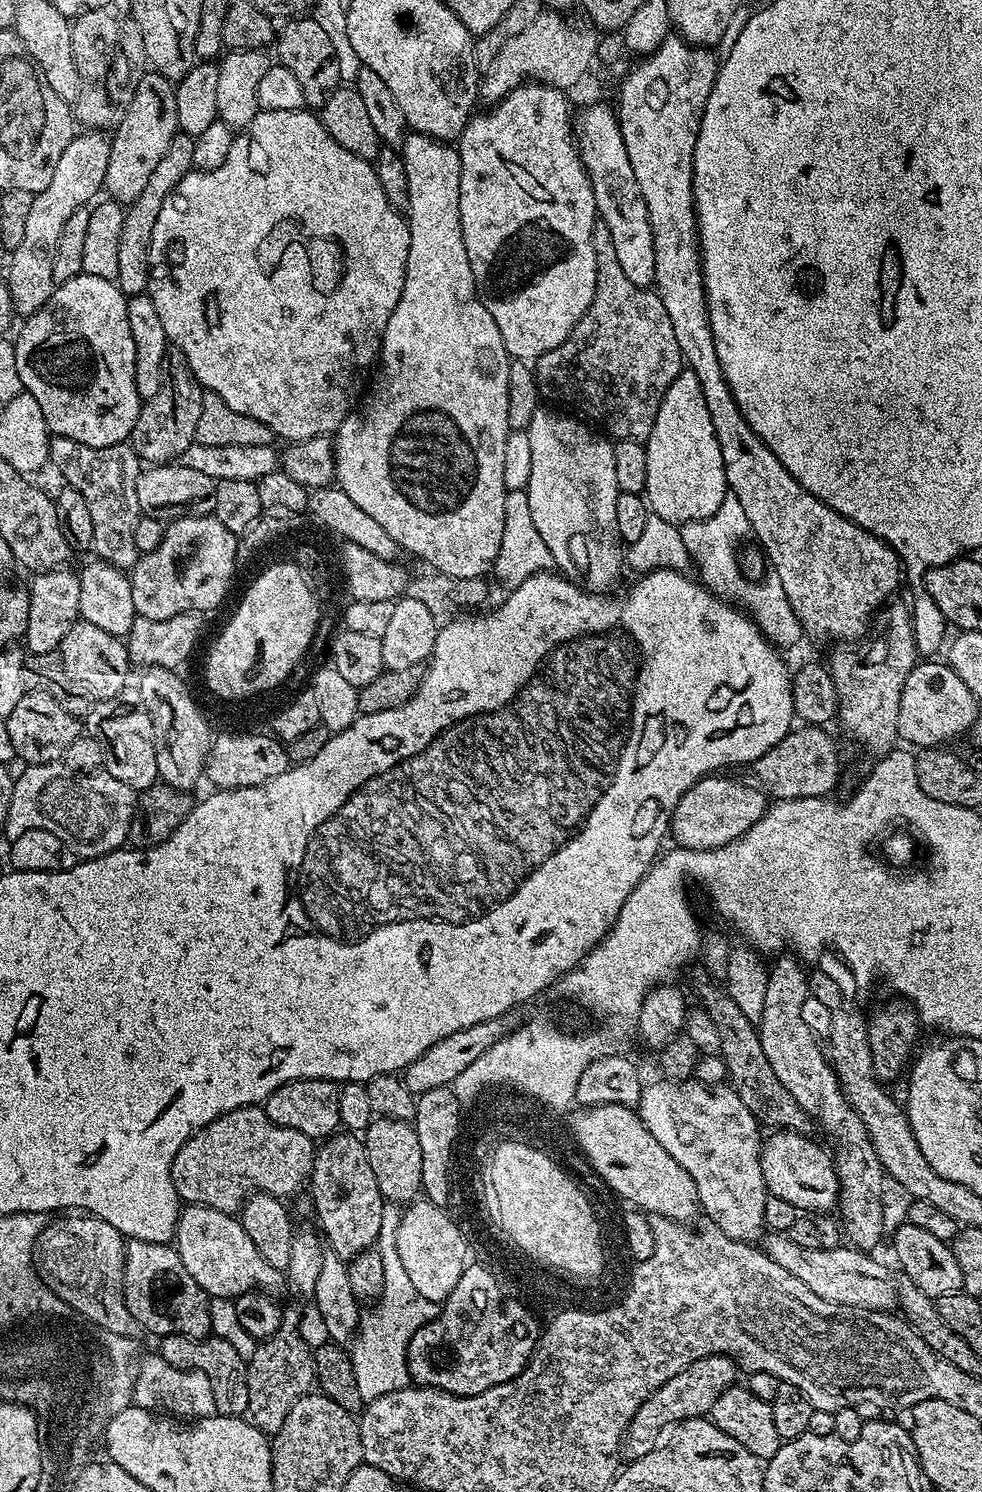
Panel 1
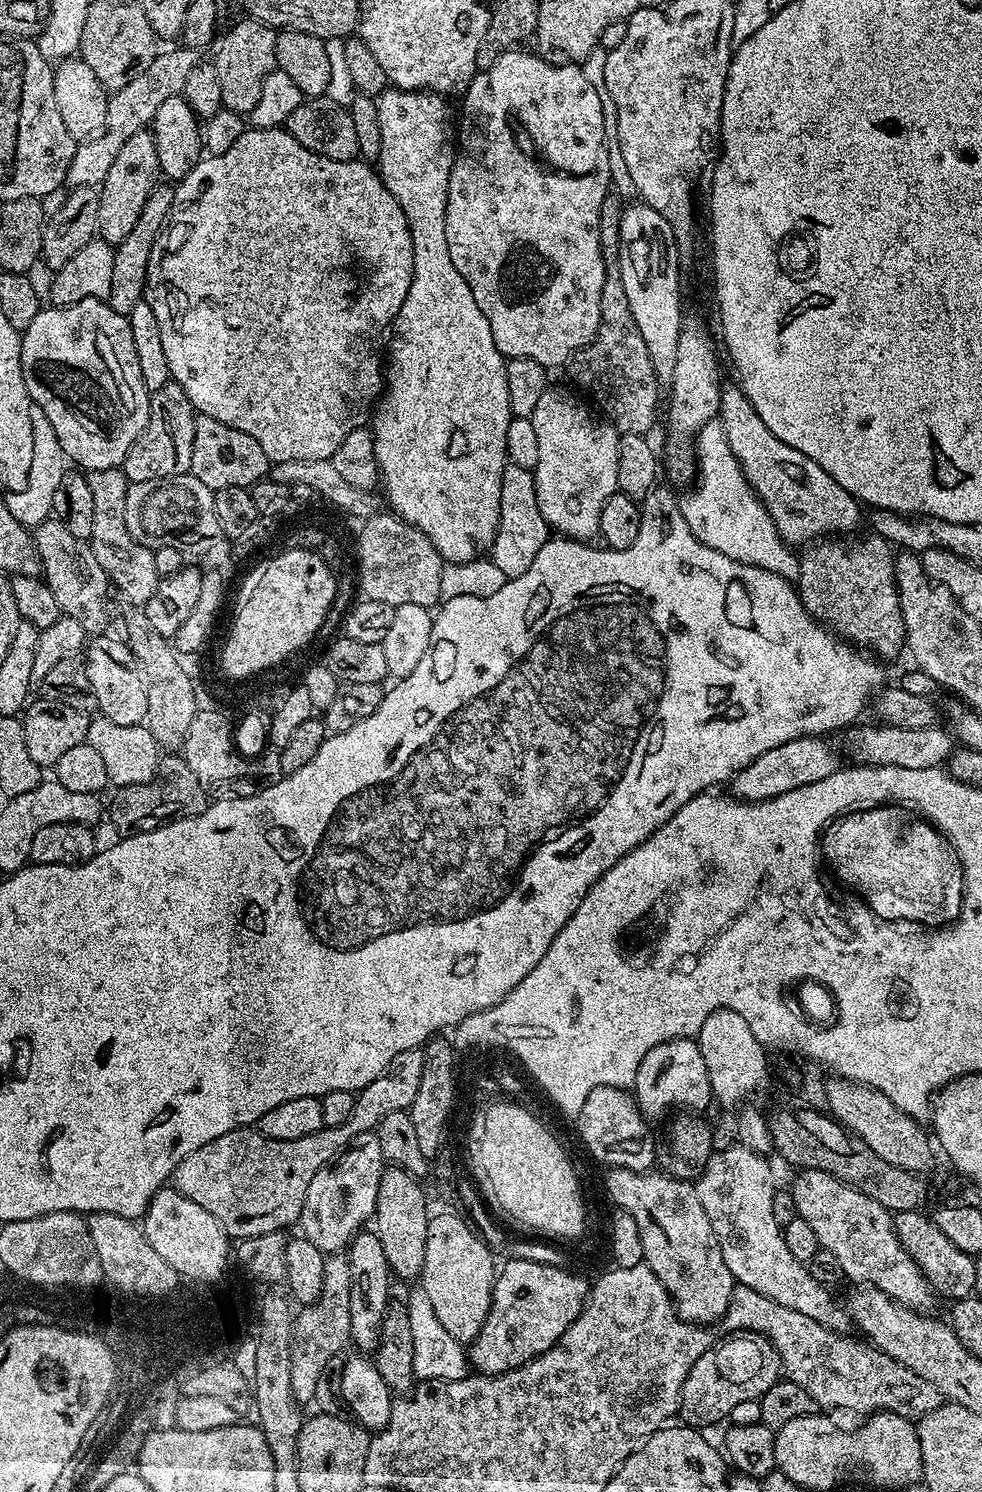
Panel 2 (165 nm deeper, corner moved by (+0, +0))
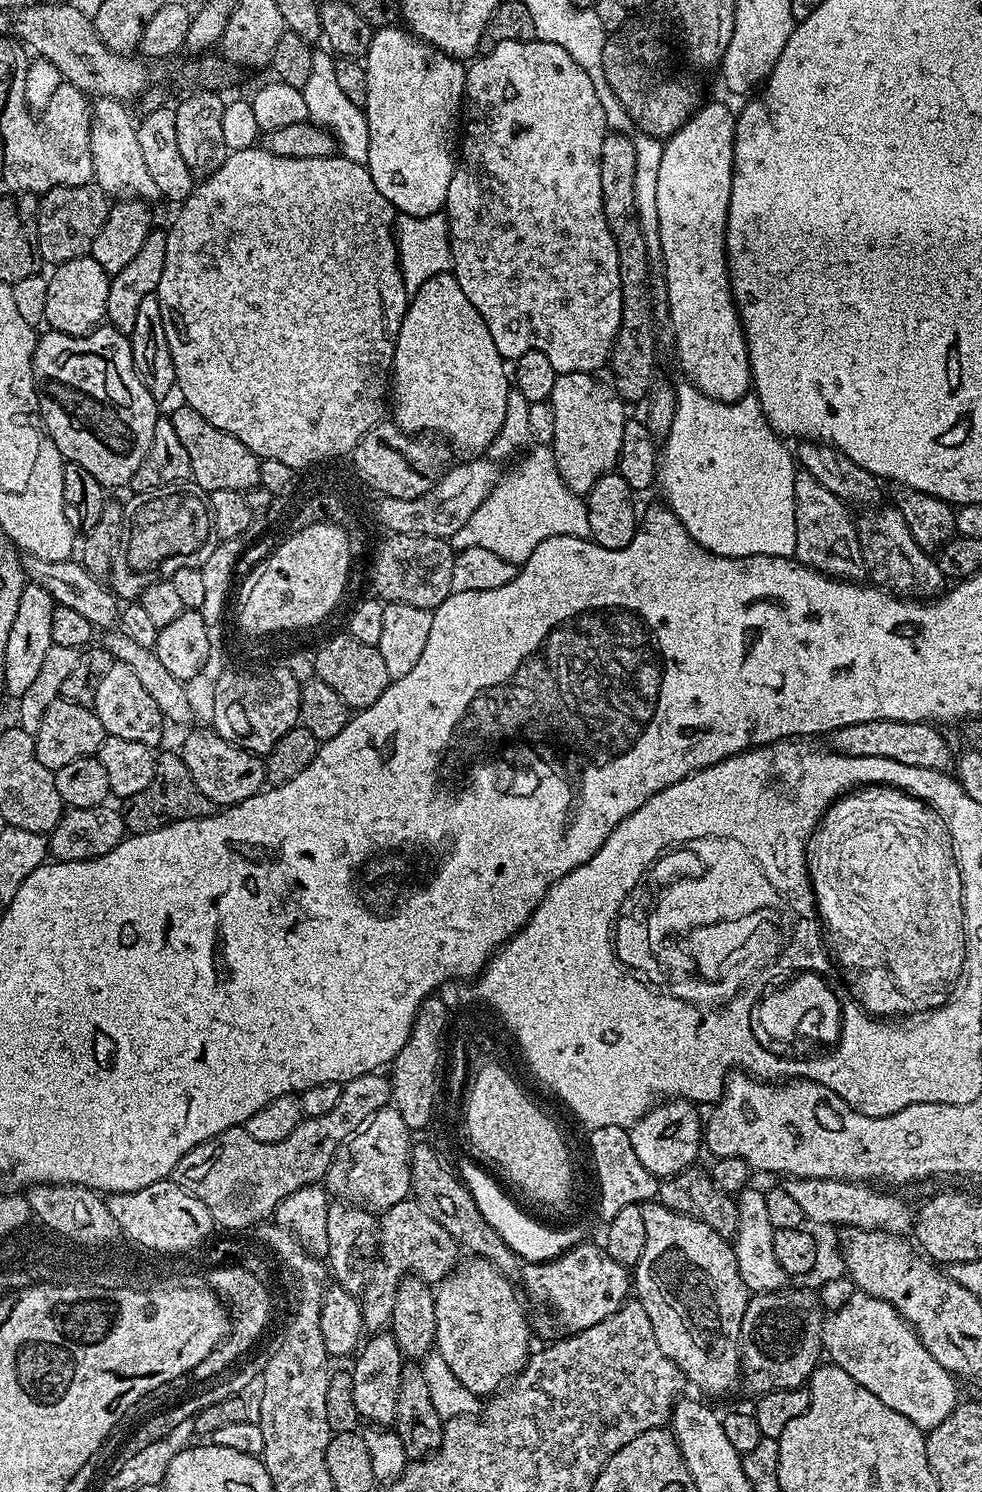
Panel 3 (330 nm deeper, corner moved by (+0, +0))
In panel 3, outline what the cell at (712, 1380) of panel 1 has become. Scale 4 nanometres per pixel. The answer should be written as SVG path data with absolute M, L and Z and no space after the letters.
M788 1286L779 1292L753 1295L746 1306L746 1314L742 1314L742 1384L755 1394L807 1385L809 1376L822 1360L825 1319L826 1312L815 1291L803 1292Z

